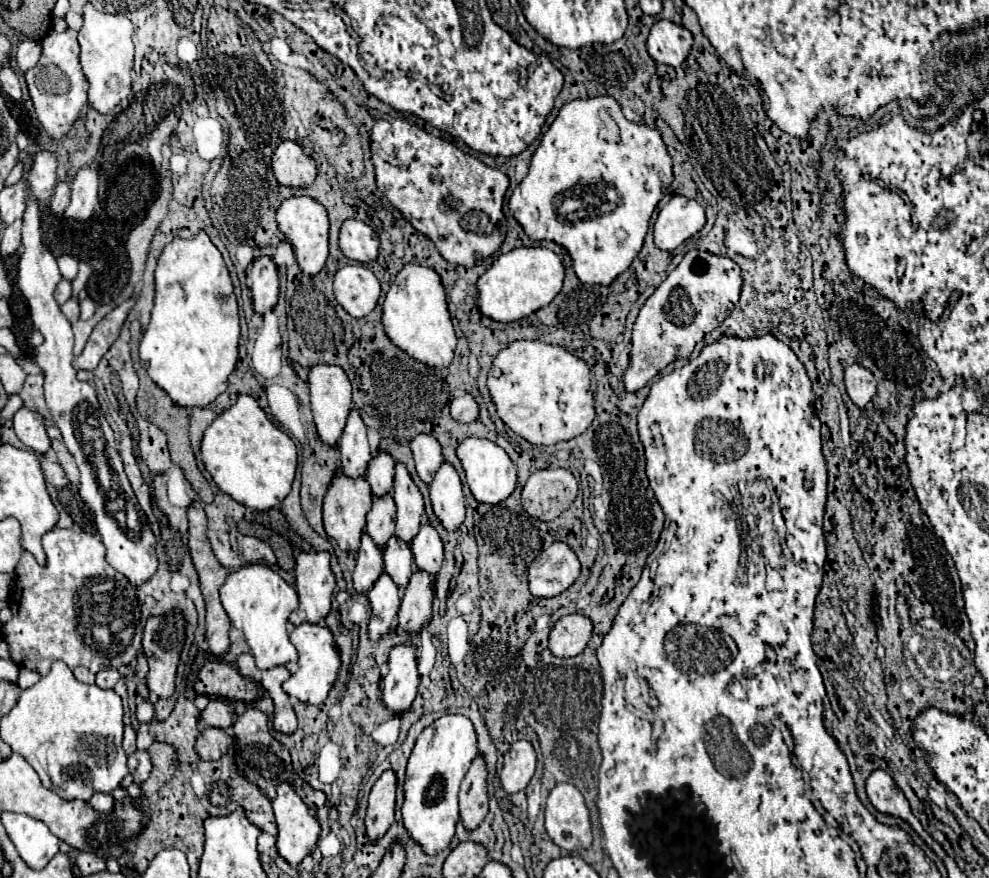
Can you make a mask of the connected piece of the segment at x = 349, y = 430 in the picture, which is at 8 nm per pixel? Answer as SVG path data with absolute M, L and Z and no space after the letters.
M356 407L350 409L344 433L340 437L340 455L342 455L342 469L348 477L360 477L366 473L370 461L370 447L366 439L366 425Z

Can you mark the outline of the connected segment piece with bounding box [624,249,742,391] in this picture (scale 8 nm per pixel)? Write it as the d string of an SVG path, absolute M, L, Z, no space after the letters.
M692 249L668 279L648 297L638 313L632 331L630 365L624 373L626 391L642 389L654 375L676 359L686 359L696 343L714 331L738 303L742 289L742 273L730 257Z

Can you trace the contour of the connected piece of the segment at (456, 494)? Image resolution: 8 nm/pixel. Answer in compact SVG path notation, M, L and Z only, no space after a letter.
M442 461L440 469L436 471L436 477L430 485L430 499L434 513L448 531L454 531L462 525L466 513L462 481L456 467L448 465L448 461Z

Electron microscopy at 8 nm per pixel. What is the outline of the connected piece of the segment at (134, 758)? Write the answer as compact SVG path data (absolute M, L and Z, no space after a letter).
M136 751L134 755L130 755L128 769L130 769L136 783L144 783L152 771L152 759L150 759L148 751Z

